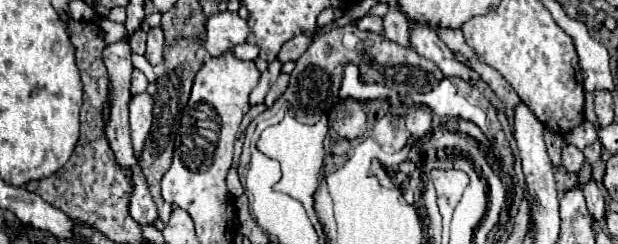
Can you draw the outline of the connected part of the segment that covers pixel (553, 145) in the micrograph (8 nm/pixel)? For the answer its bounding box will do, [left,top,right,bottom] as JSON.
[544,131,564,167]

